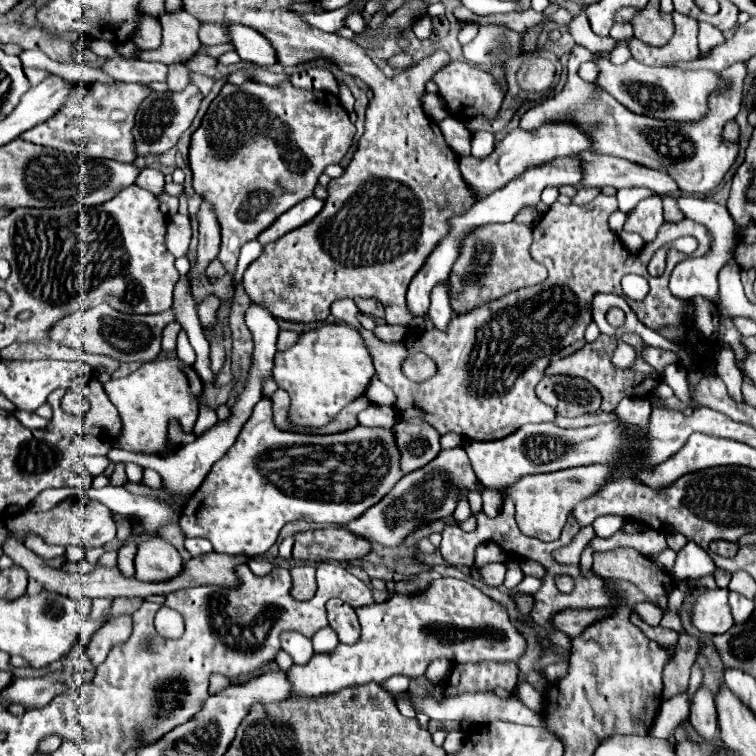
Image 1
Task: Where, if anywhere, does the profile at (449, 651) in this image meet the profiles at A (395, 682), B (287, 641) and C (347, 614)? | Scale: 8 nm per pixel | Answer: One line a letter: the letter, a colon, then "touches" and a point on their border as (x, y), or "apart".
A: touches (396, 674)
B: touches (304, 663)
C: touches (361, 630)

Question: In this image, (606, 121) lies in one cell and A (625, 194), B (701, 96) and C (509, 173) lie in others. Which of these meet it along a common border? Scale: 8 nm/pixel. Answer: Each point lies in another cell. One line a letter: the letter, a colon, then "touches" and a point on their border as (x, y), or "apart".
A: apart
B: touches (650, 115)
C: touches (538, 127)

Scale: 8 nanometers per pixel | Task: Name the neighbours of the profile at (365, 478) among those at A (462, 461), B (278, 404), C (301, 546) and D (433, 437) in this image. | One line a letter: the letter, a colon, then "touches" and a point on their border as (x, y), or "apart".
A: touches (378, 501)
B: touches (273, 420)
C: touches (333, 524)
D: touches (399, 452)

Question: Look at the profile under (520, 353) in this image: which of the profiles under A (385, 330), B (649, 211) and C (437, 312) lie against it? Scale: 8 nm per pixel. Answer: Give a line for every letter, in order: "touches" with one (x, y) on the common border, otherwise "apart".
A: touches (389, 341)
B: touches (655, 234)
C: touches (447, 325)

